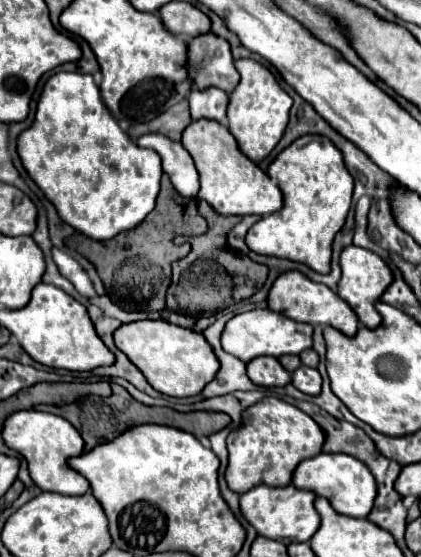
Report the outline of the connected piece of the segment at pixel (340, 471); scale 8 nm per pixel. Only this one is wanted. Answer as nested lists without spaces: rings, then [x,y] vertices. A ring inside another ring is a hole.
[[[319,453],[313,459],[301,461],[293,473],[293,485],[297,489],[307,489],[307,491],[313,491],[315,495],[329,499],[331,507],[337,513],[359,517],[359,519],[369,515],[377,495],[375,477],[367,469],[367,465],[345,453]]]

